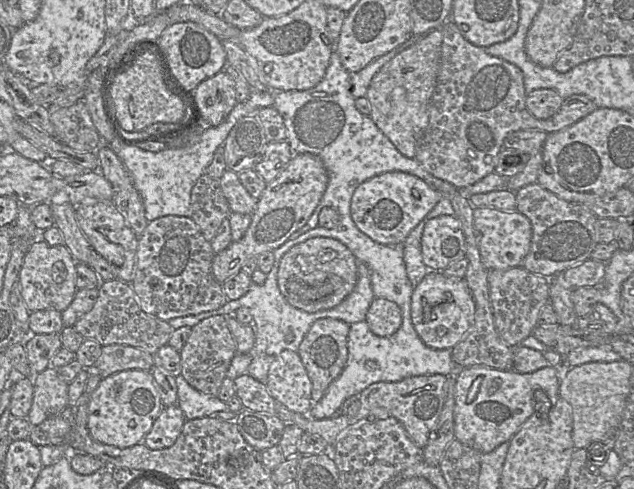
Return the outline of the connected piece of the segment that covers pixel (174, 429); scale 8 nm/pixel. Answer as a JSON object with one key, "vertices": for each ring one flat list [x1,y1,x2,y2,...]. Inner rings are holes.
{"vertices":[[177,404,163,407,143,443,151,450,171,447,180,435,185,421]]}

